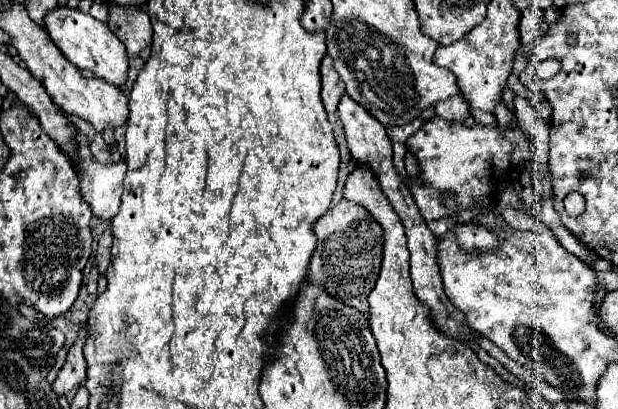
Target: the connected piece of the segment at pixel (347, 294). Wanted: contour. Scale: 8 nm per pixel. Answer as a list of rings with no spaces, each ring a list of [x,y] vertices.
[[[342,199],[340,203],[330,207],[326,215],[316,219],[312,231],[318,239],[318,245],[310,259],[310,281],[320,283],[332,297],[340,299],[342,303],[348,303],[366,313],[368,293],[376,285],[382,263],[382,227],[362,205]]]

